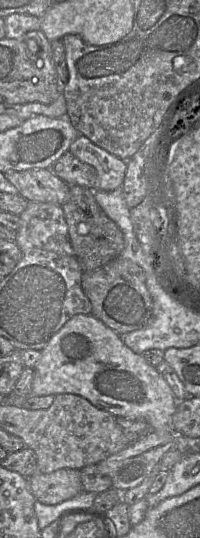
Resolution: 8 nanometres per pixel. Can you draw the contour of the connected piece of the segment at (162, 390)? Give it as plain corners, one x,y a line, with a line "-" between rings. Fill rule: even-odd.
92,314
70,318
40,352
41,357
33,367
29,397
75,394
115,417
144,420
149,425
148,431
174,432
171,419
178,400
166,380
156,367
128,348
120,335

